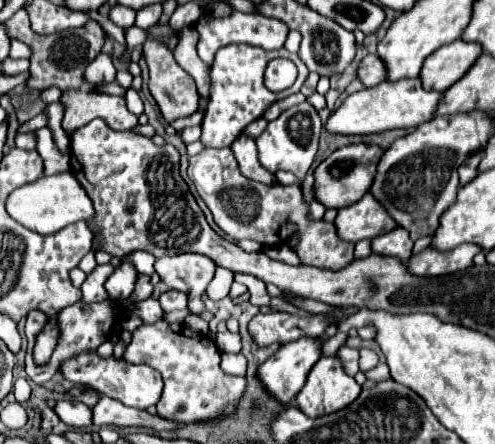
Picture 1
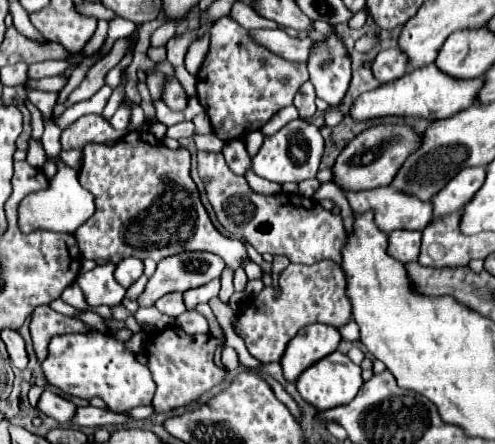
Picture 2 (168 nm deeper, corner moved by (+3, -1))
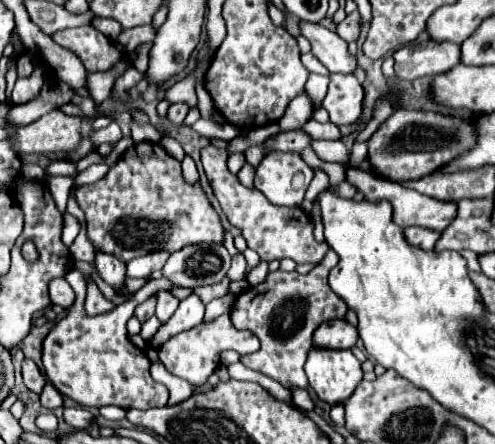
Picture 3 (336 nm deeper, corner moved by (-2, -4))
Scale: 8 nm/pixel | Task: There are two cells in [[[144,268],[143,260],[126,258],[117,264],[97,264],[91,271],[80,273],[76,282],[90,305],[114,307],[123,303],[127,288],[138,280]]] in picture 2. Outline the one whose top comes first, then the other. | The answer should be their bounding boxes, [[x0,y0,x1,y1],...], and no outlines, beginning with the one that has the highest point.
[[114,258,144,288],[76,263,127,307]]

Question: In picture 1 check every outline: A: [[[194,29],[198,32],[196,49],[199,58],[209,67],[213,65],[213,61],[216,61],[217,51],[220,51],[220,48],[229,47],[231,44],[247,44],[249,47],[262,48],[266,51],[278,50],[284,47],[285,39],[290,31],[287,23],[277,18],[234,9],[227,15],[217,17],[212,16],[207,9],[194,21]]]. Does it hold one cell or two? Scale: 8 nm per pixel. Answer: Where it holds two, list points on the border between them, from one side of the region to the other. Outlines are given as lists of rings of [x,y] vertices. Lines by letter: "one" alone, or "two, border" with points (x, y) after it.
A: one

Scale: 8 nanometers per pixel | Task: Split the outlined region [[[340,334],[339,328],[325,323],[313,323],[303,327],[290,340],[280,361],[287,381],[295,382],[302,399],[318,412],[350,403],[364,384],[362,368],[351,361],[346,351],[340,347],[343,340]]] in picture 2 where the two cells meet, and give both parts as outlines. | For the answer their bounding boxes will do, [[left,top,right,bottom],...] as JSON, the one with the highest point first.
[[280,323,343,382],[295,349,364,412]]

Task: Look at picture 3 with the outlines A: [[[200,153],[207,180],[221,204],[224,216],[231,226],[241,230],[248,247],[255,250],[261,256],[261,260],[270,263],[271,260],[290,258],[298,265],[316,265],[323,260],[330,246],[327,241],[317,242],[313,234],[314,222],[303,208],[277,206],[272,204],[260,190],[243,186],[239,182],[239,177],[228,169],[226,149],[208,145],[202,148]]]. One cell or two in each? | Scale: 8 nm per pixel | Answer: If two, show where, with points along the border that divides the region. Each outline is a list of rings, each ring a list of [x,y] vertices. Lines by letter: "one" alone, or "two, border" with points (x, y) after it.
A: one

